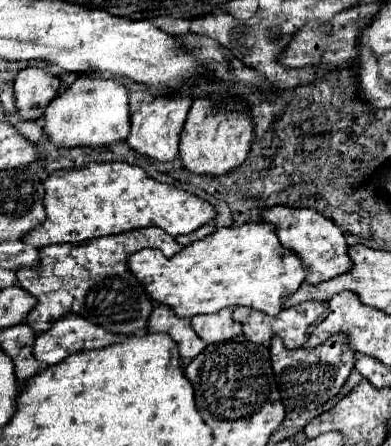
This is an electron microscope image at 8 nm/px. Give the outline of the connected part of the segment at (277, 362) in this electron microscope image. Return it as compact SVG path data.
M343 333L329 337L323 345L313 349L287 349L275 335L271 339L271 365L283 405L289 411L313 411L341 391L343 383L353 371L355 351L349 347L349 339Z

